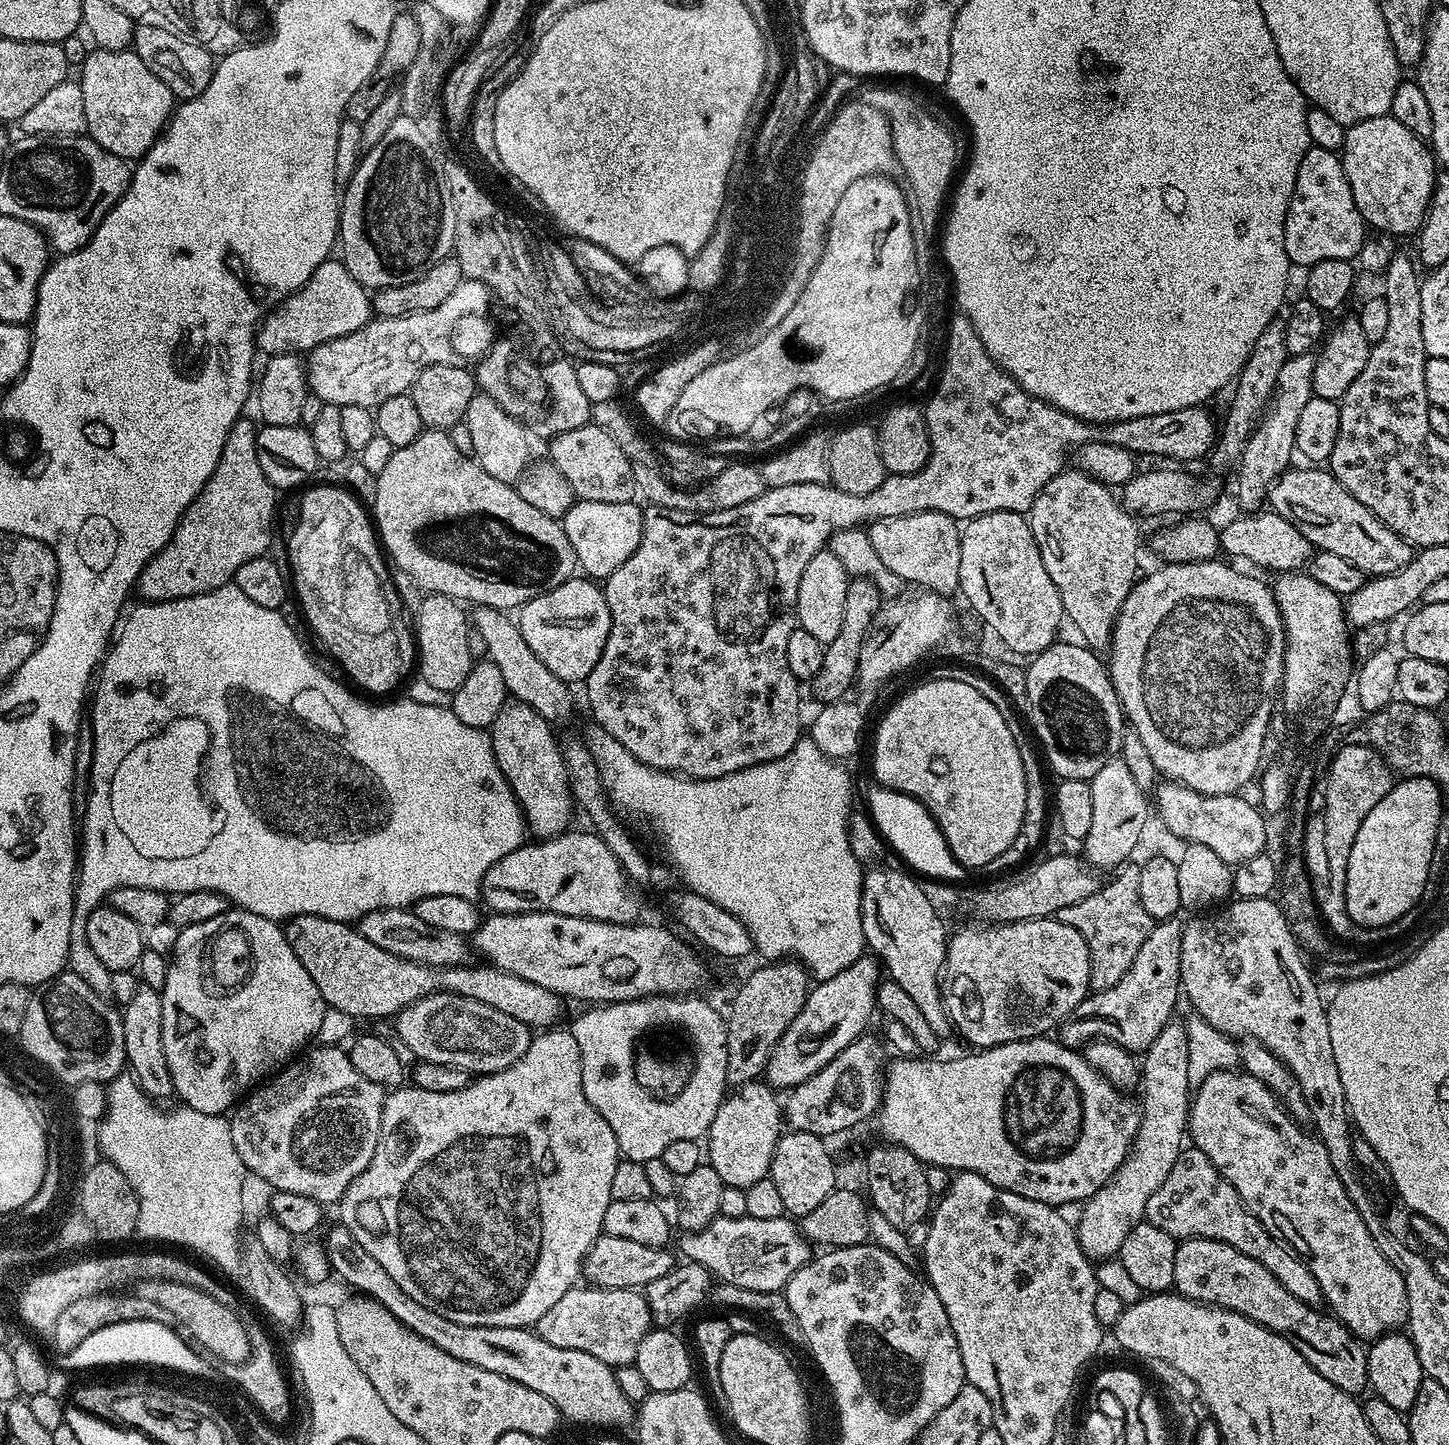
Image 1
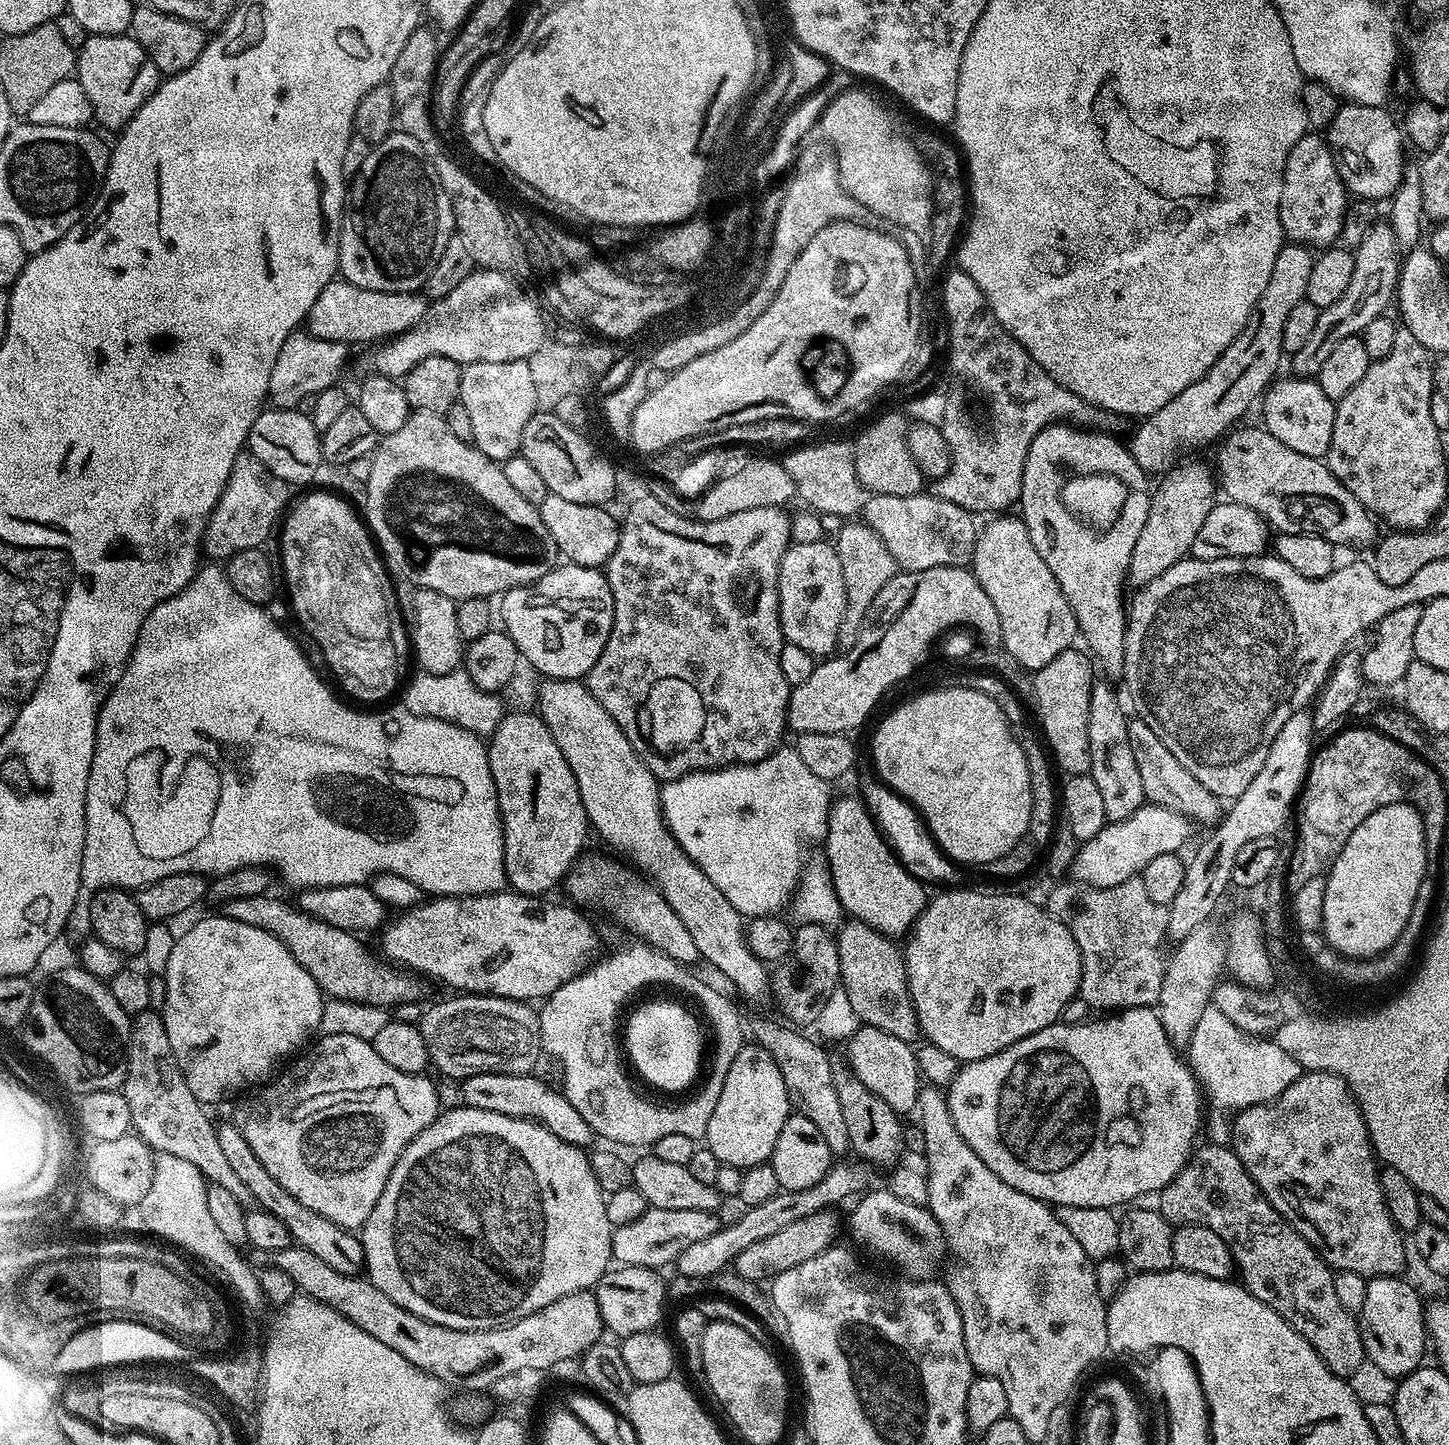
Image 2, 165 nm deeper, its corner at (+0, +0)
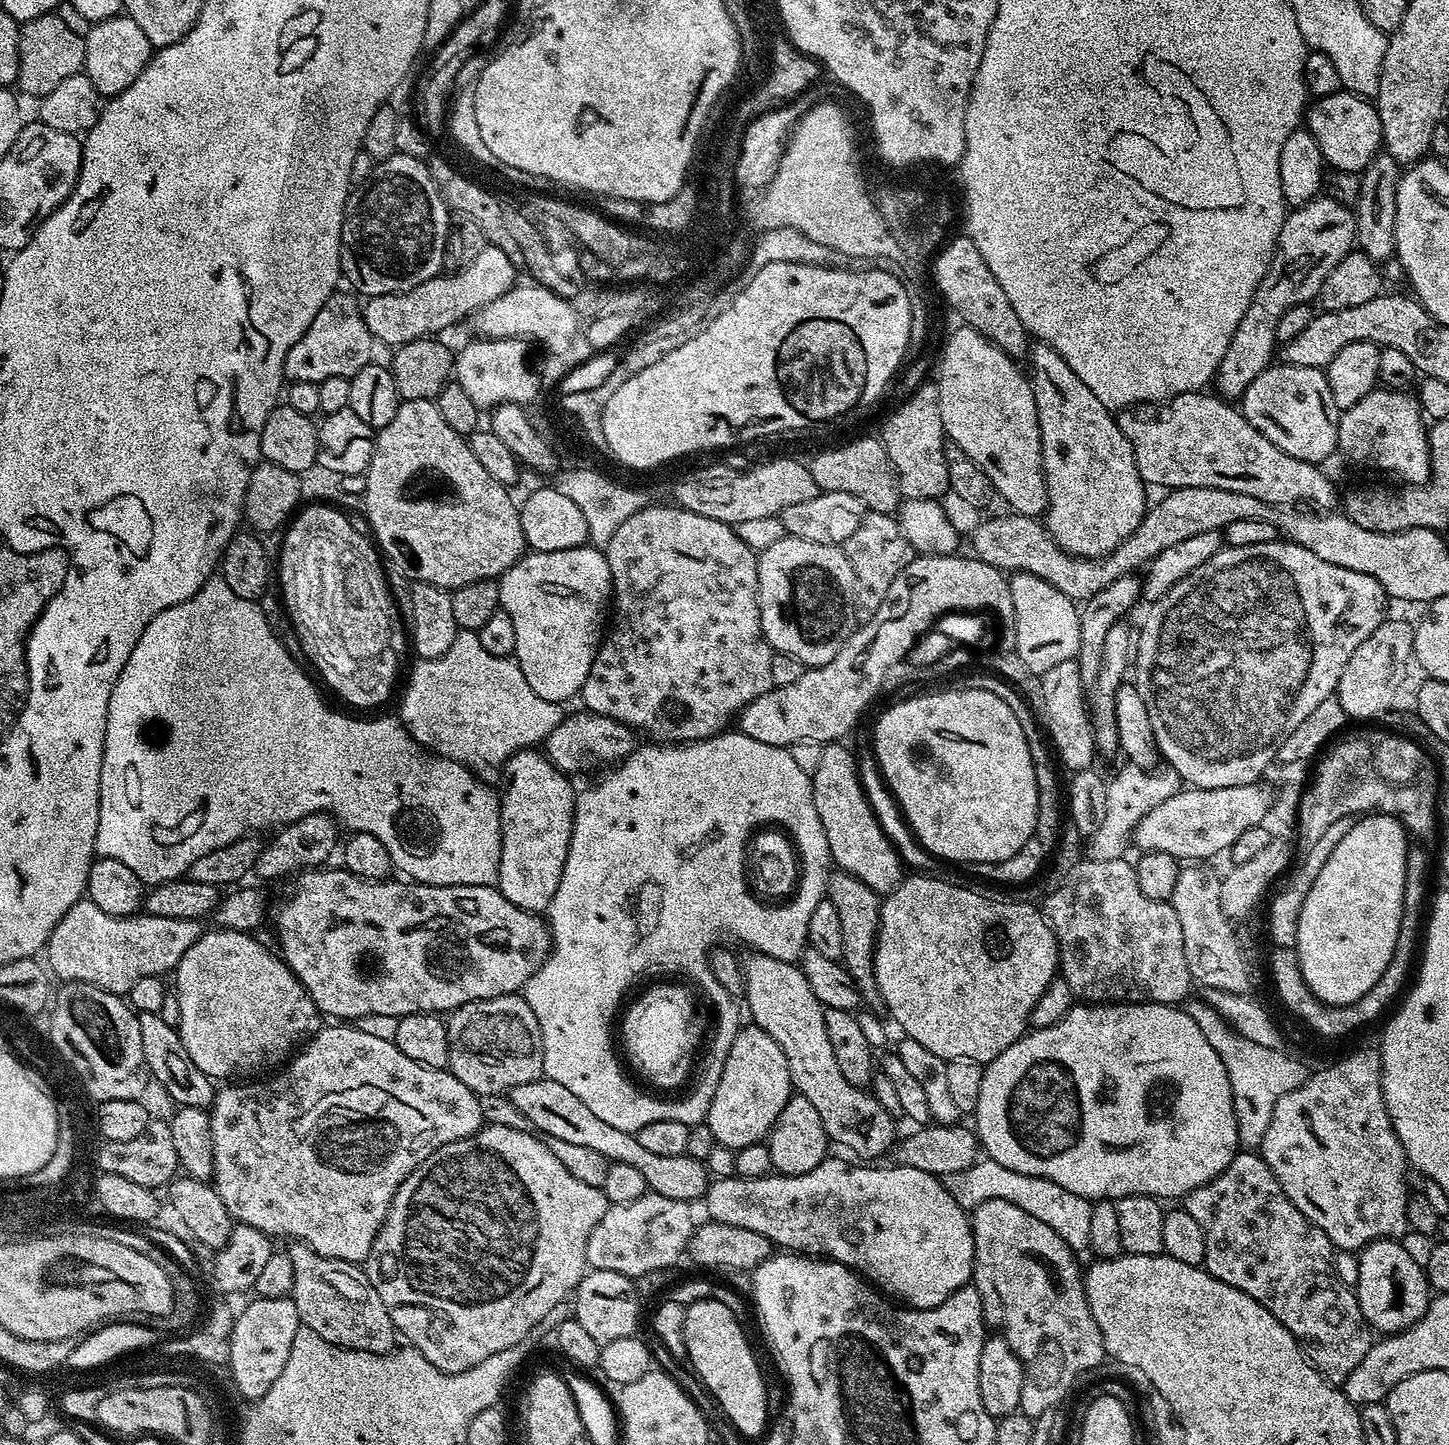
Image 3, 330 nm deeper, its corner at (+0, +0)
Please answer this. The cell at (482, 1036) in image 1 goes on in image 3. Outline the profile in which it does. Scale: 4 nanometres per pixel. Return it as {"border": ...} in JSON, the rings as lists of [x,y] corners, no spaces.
{"border":[[[523,995],[471,1000],[469,1004],[455,1009],[447,1017],[446,1023],[450,1042],[450,1062],[447,1071],[452,1072],[454,1078],[458,1078],[458,1082],[465,1084],[477,1096],[502,1096],[511,1093],[514,1086],[522,1086],[544,1076],[542,1034],[538,1030],[538,1018],[534,1018],[534,1010],[530,1010]]]}

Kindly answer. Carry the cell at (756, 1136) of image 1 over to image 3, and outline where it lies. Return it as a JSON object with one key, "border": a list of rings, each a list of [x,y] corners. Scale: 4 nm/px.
{"border":[[[755,1026],[741,1027],[730,1046],[730,1054],[722,1066],[722,1078],[718,1078],[718,1090],[714,1090],[714,1102],[710,1102],[706,1123],[714,1134],[717,1144],[727,1148],[745,1148],[751,1144],[761,1143],[776,1125],[778,1114],[782,1114],[782,1106],[794,1094],[790,1070],[786,1066],[786,1054],[782,1054],[782,1046],[766,1034],[766,1030]]]}

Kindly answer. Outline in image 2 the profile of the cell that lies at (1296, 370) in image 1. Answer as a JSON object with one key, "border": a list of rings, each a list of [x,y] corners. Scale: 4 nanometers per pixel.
{"border":[[[1377,222],[1362,238],[1362,242],[1354,250],[1354,278],[1350,278],[1350,286],[1346,286],[1346,294],[1334,302],[1334,306],[1320,309],[1318,323],[1314,325],[1306,346],[1302,350],[1291,353],[1291,375],[1296,378],[1314,378],[1318,370],[1322,370],[1326,357],[1331,354],[1345,338],[1359,336],[1374,318],[1385,315],[1389,311],[1388,303],[1393,303],[1396,294],[1396,283],[1400,277],[1402,249],[1394,238],[1394,230],[1387,222]]]}

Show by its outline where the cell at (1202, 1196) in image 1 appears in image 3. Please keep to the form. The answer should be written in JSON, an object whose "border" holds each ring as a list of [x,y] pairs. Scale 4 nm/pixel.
{"border":[[[1252,1150],[1237,1152],[1230,1166],[1222,1170],[1218,1178],[1183,1197],[1182,1207],[1194,1222],[1198,1222],[1198,1226],[1202,1226],[1206,1238],[1203,1267],[1208,1273],[1266,1306],[1266,1310],[1270,1310],[1270,1314],[1274,1314],[1274,1318],[1278,1318],[1278,1322],[1282,1322],[1282,1326],[1300,1341],[1308,1361],[1324,1375],[1324,1379],[1343,1386],[1346,1378],[1350,1378],[1350,1373],[1358,1367],[1358,1362],[1362,1362],[1372,1349],[1373,1329],[1364,1321],[1355,1291],[1349,1285],[1347,1288],[1336,1273],[1330,1238],[1311,1224],[1290,1198],[1286,1198],[1278,1178],[1270,1166],[1266,1166],[1263,1156]]]}

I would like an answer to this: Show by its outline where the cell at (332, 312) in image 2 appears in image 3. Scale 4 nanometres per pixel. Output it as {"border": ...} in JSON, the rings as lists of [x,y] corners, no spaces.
{"border":[[[486,247],[470,266],[457,272],[448,272],[430,278],[405,292],[370,296],[363,301],[362,315],[366,330],[370,330],[373,341],[391,346],[409,344],[415,340],[436,338],[459,320],[467,321],[479,308],[490,306],[494,298],[502,298],[506,290],[517,283],[517,265],[502,254],[502,250]]]}

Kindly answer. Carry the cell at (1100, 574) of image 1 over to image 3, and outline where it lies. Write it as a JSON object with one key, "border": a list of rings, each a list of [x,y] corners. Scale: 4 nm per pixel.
{"border":[[[1033,343],[1030,348],[1030,361],[1032,360],[1031,382],[1034,390],[1034,402],[1038,406],[1038,426],[1040,427],[1040,437],[1042,438],[1042,466],[1044,467],[1044,481],[1046,482],[1046,490],[1048,491],[1048,507],[1046,509],[1046,527],[1048,533],[1054,538],[1054,542],[1062,550],[1069,552],[1071,556],[1083,556],[1091,558],[1094,556],[1105,556],[1107,552],[1112,552],[1118,547],[1124,539],[1130,534],[1134,534],[1134,530],[1138,530],[1138,526],[1142,522],[1144,513],[1149,507],[1150,500],[1144,497],[1146,485],[1144,479],[1138,474],[1138,466],[1134,458],[1134,450],[1130,446],[1130,442],[1126,438],[1126,434],[1122,434],[1122,430],[1116,424],[1116,416],[1106,406],[1102,406],[1102,402],[1098,402],[1098,398],[1094,398],[1094,393],[1090,390],[1090,386],[1086,386],[1086,382],[1082,382],[1082,378],[1078,378],[1078,374],[1074,374],[1074,370],[1070,370],[1066,358],[1062,358],[1062,354],[1058,354],[1058,350],[1054,350],[1054,346]]]}

